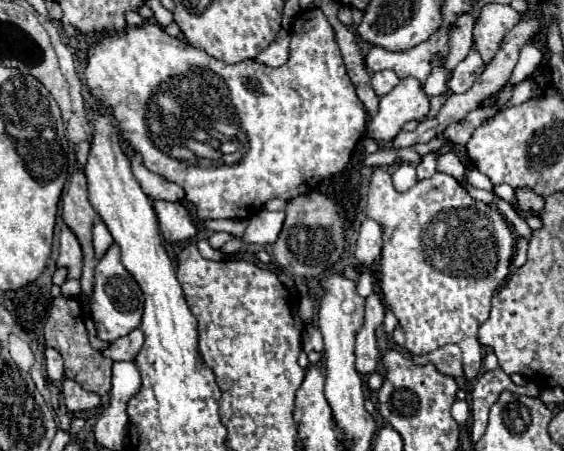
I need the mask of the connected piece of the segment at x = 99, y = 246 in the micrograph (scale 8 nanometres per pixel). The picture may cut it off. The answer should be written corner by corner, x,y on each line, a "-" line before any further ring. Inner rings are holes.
98,219
96,225
94,225
94,251
96,251
96,259
100,259
112,243
114,243
112,233
110,233
108,227
104,225
104,221

